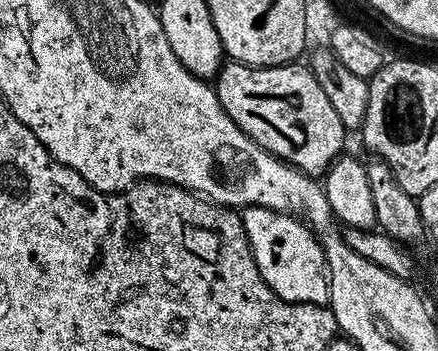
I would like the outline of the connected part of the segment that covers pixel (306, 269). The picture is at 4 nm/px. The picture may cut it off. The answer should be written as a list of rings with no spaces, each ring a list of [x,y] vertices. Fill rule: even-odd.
[[[252,205],[241,210],[242,222],[246,228],[246,238],[250,241],[250,250],[254,252],[254,262],[268,287],[280,299],[299,305],[326,305],[330,299],[330,282],[326,272],[326,256],[318,238],[297,217],[286,213],[277,213],[259,205]]]

